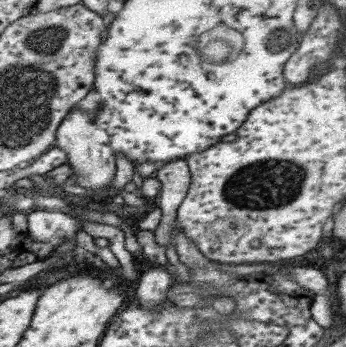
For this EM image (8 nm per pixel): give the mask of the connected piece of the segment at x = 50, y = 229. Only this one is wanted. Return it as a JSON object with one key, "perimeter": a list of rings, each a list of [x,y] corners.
{"perimeter":[[[32,209],[27,215],[29,234],[41,242],[53,242],[56,247],[62,241],[75,240],[76,233],[82,230],[79,221],[59,210]]]}

